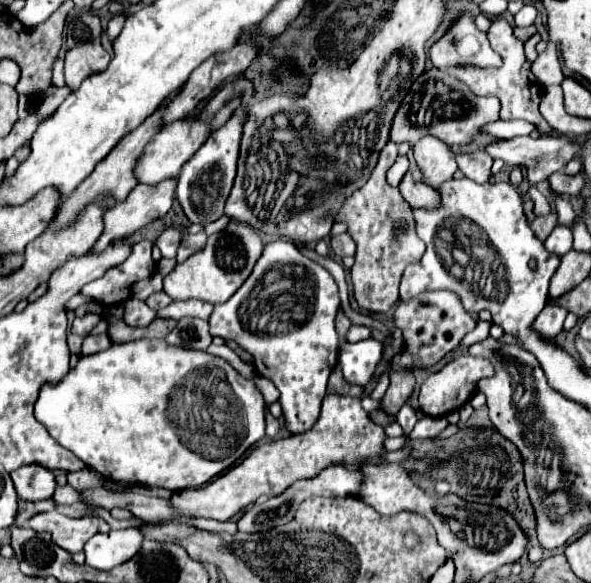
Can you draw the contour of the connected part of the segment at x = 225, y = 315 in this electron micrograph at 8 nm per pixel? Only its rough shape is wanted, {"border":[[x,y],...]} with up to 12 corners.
{"border":[[298,249],[214,307],[280,391],[314,425],[340,345],[338,285]]}

